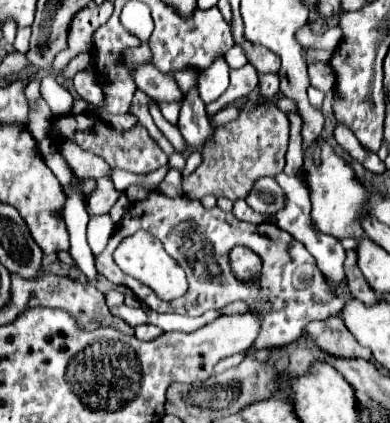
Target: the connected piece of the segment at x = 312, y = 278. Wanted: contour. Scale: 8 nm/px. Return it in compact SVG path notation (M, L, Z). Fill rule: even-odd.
M153 191L149 199L137 201L129 207L125 217L121 219L117 231L109 239L107 249L95 257L97 271L107 277L115 285L129 287L147 307L157 313L181 313L189 317L199 317L209 309L221 309L233 301L245 301L249 311L263 313L263 329L259 331L253 349L265 347L281 347L297 341L303 335L303 329L311 321L325 321L329 317L341 315L341 307L345 307L345 299L353 299L347 279L339 285L331 285L319 271L313 255L305 249L303 243L297 243L293 235L281 231L281 227L273 223L253 225L247 221L239 221L233 213L225 213L219 207L211 211L203 209L199 201L187 199L185 195L171 199L159 191ZM139 229L147 229L151 235L161 239L165 251L177 259L189 279L189 291L185 295L183 307L177 303L165 303L157 299L149 287L137 283L137 279L125 275L113 263L113 251L117 249L119 237L129 237ZM235 245L247 245L263 259L263 269L251 281L239 281L229 267L229 251Z

